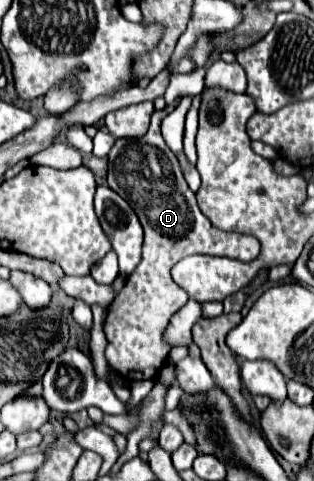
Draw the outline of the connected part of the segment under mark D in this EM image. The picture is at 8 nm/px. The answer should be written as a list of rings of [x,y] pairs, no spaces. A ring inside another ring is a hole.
[[[179,100],[165,106],[161,112],[155,112],[145,136],[137,140],[117,138],[109,152],[109,188],[121,198],[131,198],[131,206],[145,230],[143,260],[133,274],[127,276],[123,290],[107,308],[105,318],[105,358],[125,380],[153,380],[169,356],[169,346],[163,342],[163,330],[169,324],[169,318],[189,300],[185,290],[173,282],[171,266],[191,254],[227,256],[243,262],[250,262],[259,254],[259,240],[255,236],[217,230],[199,210],[175,154],[161,136],[161,120],[177,104]]]

